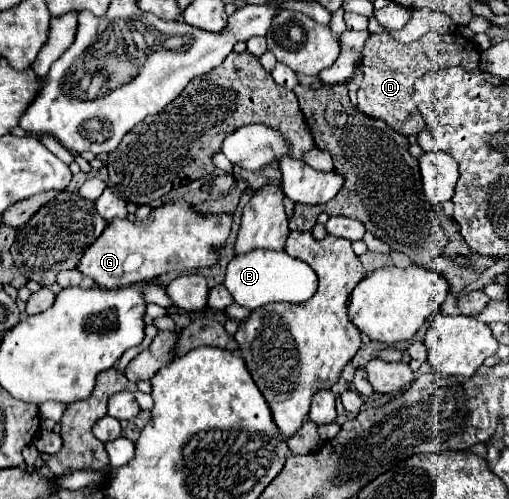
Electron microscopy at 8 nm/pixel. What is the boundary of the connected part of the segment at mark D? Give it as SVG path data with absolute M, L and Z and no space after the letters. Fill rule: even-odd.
M380 32L380 34L370 34L370 38L362 48L364 80L358 90L358 108L372 118L384 120L388 126L392 126L396 132L404 136L418 134L426 126L416 104L414 106L412 102L414 80L416 84L416 80L428 72L438 72L438 70L456 68L456 66L486 80L484 72L480 72L478 68L480 52L472 40L466 40L456 32L448 32L440 36L434 32L428 32L417 41L414 41L414 44L398 44L396 40L392 40L388 32Z

